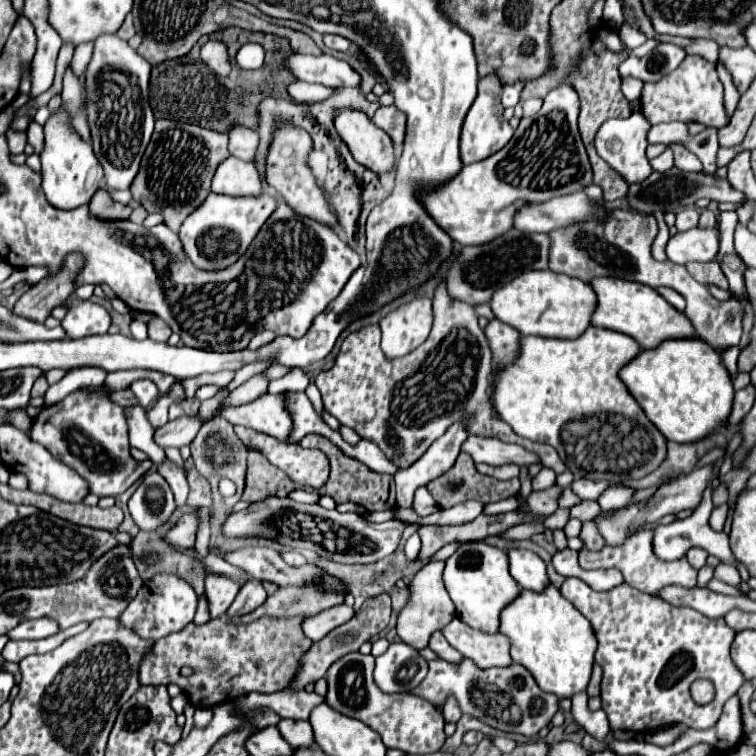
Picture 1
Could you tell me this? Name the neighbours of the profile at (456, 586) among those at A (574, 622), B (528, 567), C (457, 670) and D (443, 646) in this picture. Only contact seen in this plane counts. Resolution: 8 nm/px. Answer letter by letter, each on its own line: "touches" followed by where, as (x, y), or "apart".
A: touches (506, 606)
B: touches (510, 572)
C: apart
D: apart

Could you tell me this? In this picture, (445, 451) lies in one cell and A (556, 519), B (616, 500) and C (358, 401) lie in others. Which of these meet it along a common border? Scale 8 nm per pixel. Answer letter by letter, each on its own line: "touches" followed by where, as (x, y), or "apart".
A: apart
B: apart
C: touches (442, 435)

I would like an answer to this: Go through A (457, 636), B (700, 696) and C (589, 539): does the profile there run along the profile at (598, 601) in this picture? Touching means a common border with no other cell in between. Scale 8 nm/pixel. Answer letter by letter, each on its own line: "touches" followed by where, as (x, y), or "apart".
A: apart
B: touches (692, 695)
C: apart

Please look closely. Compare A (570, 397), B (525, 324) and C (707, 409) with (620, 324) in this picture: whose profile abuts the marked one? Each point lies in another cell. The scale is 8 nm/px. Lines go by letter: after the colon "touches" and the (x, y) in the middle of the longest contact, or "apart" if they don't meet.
A: touches (620, 332)
B: touches (595, 303)
C: touches (670, 339)

